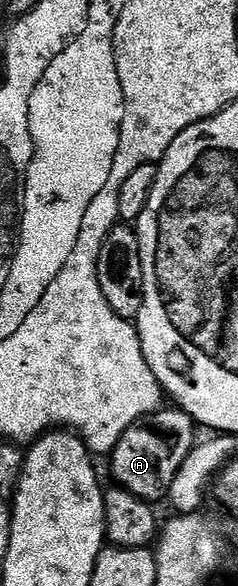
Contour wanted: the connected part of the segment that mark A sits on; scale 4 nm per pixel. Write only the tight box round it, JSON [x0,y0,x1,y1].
[112,408,198,503]

